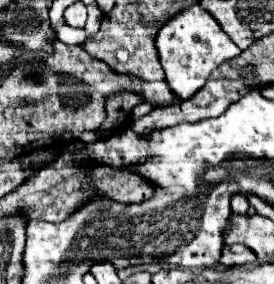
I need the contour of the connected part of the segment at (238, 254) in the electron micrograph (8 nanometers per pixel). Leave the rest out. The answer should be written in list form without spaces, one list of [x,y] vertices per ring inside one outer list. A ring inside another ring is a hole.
[[[226,245],[222,249],[222,257],[220,257],[220,265],[222,267],[232,267],[232,265],[248,265],[254,263],[256,265],[256,255],[250,253],[250,249],[242,247],[242,245]]]

